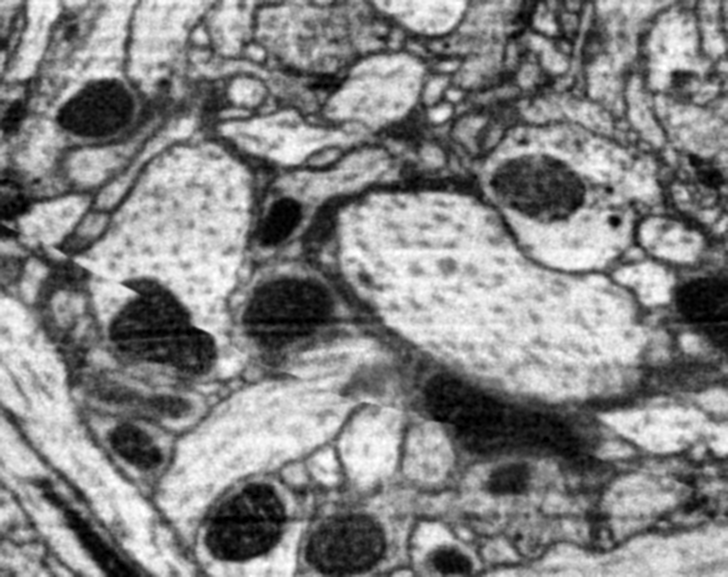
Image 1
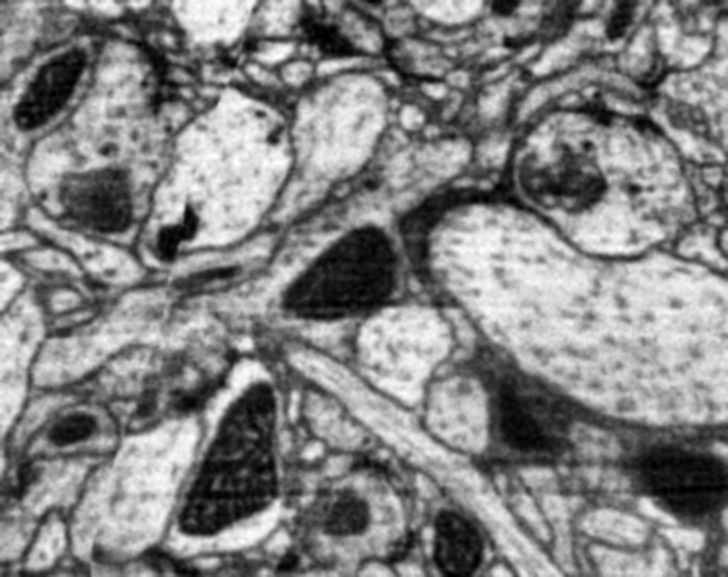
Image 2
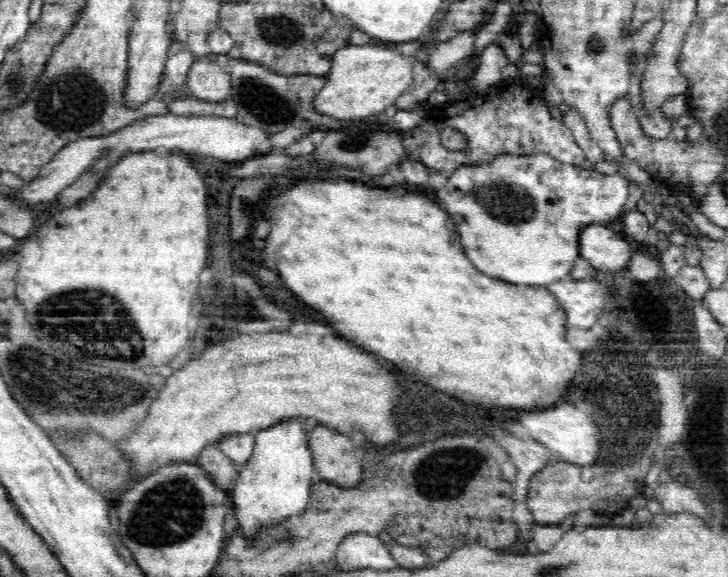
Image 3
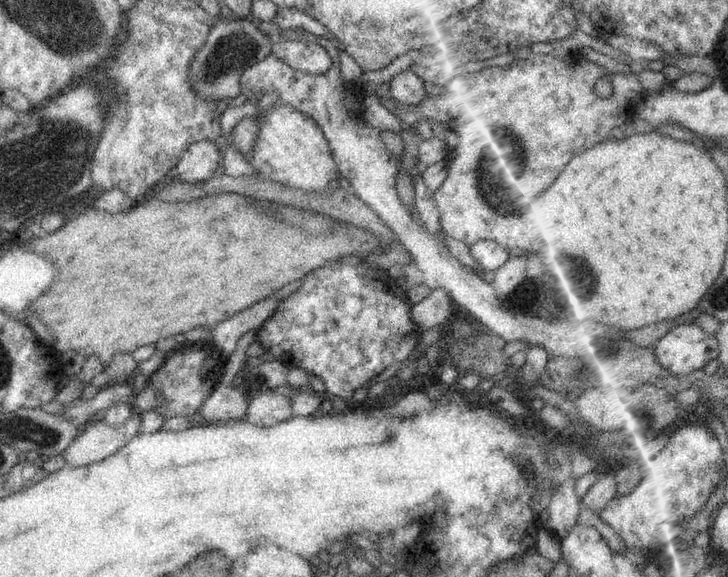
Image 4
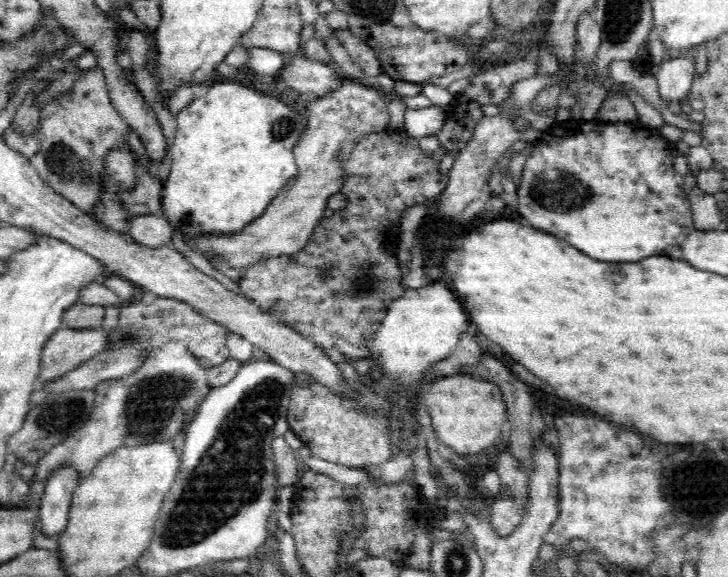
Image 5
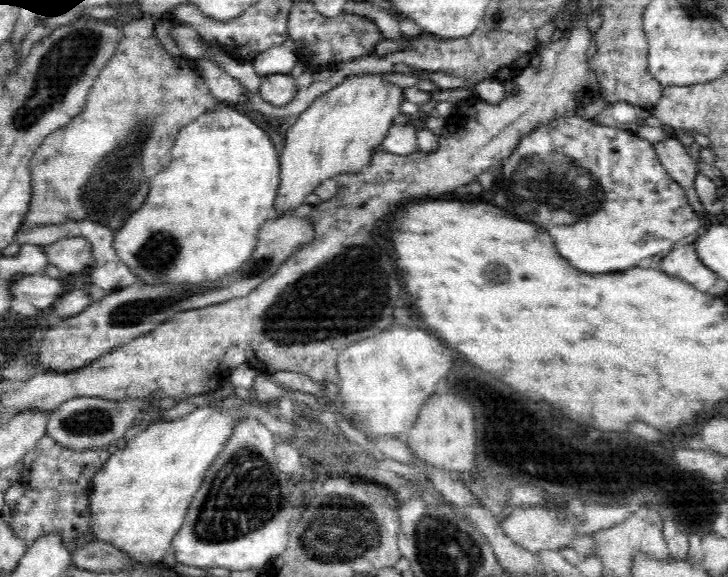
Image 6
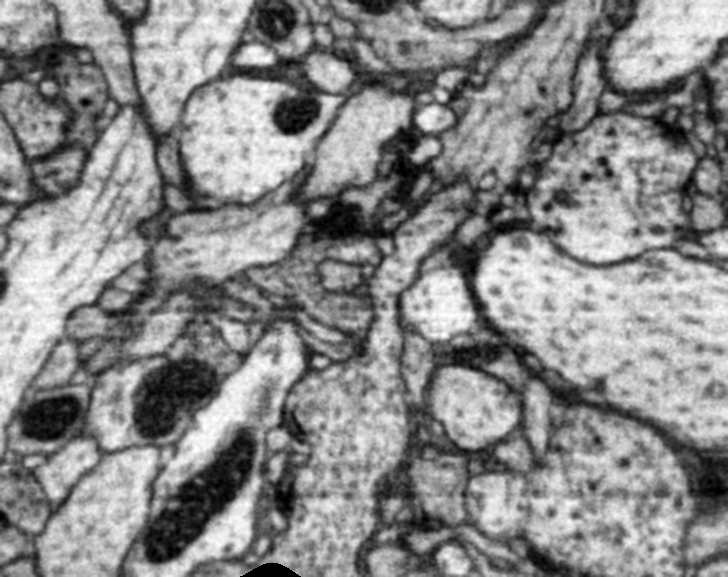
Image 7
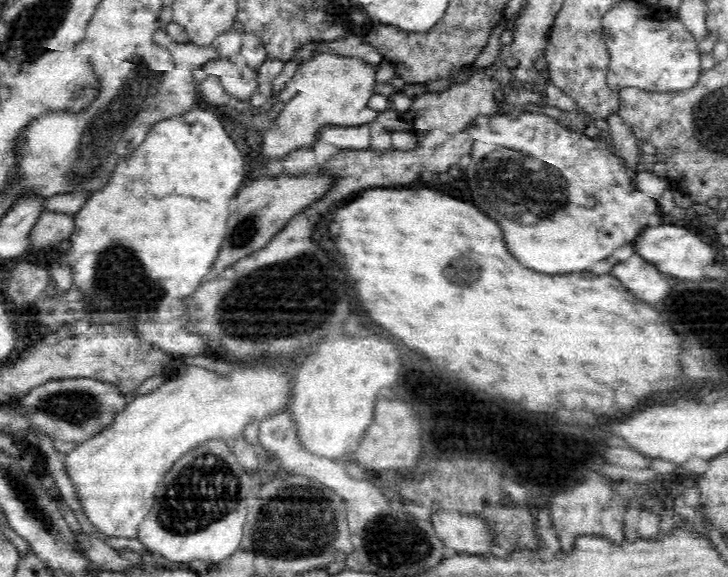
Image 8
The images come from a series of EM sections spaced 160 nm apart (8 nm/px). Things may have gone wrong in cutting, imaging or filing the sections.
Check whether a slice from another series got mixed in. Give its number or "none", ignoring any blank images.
4

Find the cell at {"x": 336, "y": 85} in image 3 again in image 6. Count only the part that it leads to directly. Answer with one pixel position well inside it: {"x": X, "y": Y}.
{"x": 338, "y": 134}

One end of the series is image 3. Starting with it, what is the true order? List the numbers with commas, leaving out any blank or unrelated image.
3, 1, 8, 6, 2, 5, 7

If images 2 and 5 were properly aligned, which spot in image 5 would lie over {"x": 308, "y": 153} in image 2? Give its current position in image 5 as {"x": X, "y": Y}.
{"x": 305, "y": 163}

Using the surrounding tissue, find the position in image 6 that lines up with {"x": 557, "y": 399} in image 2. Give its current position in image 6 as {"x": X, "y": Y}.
{"x": 554, "y": 409}

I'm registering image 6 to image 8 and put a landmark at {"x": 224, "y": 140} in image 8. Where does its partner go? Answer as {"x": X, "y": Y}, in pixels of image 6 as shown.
{"x": 254, "y": 153}

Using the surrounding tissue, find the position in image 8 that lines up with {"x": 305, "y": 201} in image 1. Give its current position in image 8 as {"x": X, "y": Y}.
{"x": 284, "y": 194}

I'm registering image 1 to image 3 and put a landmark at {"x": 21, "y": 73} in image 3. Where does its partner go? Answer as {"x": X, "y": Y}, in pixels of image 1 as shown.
{"x": 50, "y": 94}

